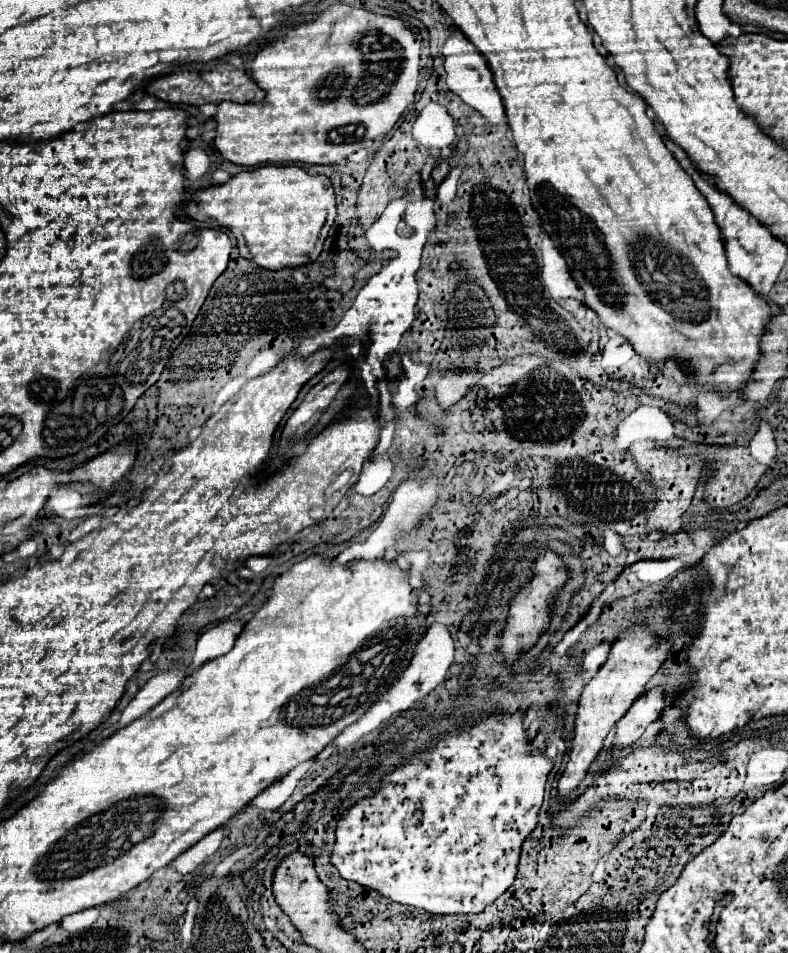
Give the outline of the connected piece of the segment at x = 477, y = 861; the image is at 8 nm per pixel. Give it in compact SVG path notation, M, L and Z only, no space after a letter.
M519 713L509 715L509 717L491 715L491 717L483 719L477 727L467 727L467 729L461 729L459 733L445 735L441 741L437 741L433 745L433 749L429 753L423 753L421 757L413 757L413 759L405 761L401 769L395 769L391 775L387 775L383 779L381 789L375 795L357 801L347 813L341 815L341 819L337 823L337 841L335 841L335 849L331 855L331 863L339 869L339 873L345 879L355 881L363 887L375 889L383 897L389 897L401 905L409 905L415 909L423 909L427 913L441 913L441 915L481 913L487 905L491 905L499 895L503 895L513 885L521 843L529 837L529 833L537 825L537 813L543 803L545 781L547 781L551 767L553 767L553 761L545 759L543 753L533 751L531 745L527 743L527 735L523 729L523 715L519 715Z

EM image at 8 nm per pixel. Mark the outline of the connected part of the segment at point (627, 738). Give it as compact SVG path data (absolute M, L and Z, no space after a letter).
M653 687L645 691L643 697L639 697L631 709L625 713L625 717L617 723L617 733L613 737L613 747L629 747L633 745L643 731L661 715L665 703L663 703L663 689Z

